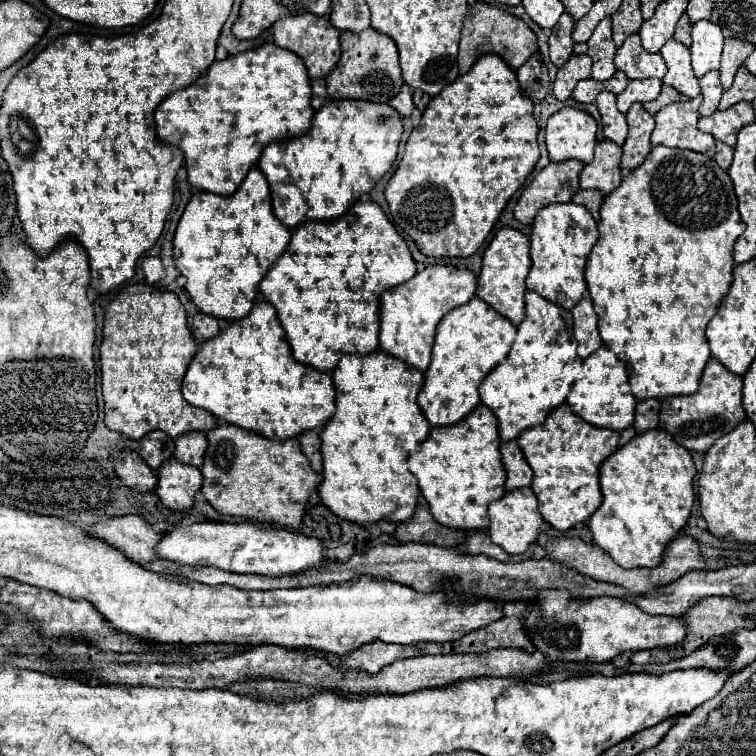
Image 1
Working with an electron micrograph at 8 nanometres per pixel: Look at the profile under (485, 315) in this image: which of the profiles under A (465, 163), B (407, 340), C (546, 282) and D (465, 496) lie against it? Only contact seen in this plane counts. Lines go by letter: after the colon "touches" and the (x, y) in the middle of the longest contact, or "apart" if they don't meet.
A: apart
B: touches (436, 329)
C: apart
D: touches (458, 421)

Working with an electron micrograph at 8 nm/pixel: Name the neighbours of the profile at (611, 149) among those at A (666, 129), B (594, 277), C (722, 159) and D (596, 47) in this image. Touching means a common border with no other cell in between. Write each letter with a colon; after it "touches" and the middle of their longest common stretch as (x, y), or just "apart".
A: apart
B: touches (617, 186)
C: apart
D: apart

